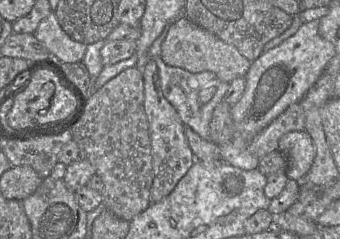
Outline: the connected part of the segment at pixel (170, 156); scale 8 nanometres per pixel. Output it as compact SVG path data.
M155 58L149 61L143 69L144 107L148 117L152 145L153 184L151 189L151 204L160 202L176 187L196 162L195 155L189 146L185 125L175 107L164 97L161 89L159 71Z

